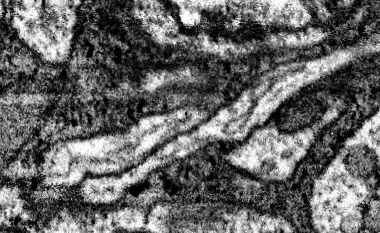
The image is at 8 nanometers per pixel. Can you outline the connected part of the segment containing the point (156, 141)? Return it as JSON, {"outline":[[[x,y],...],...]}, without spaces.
{"outline":[[[183,106],[169,112],[149,114],[141,116],[123,132],[103,132],[89,138],[71,138],[71,140],[59,140],[53,146],[49,146],[39,156],[39,182],[43,188],[59,188],[67,186],[73,188],[79,184],[87,174],[115,174],[123,172],[129,166],[135,166],[145,160],[147,154],[163,146],[169,138],[175,138],[177,134],[193,130],[199,122],[203,122],[207,116],[211,116],[211,110],[203,110],[199,106]]]}

